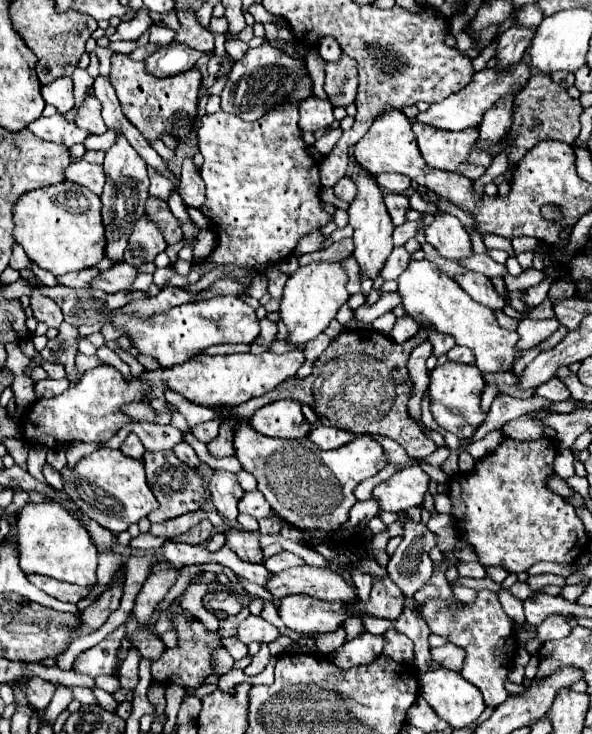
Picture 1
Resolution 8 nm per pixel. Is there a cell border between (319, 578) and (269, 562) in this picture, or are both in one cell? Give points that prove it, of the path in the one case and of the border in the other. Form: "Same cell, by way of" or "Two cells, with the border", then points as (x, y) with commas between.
Two cells, with the border (271, 574), (280, 571), (285, 571), (286, 569), (305, 564)

